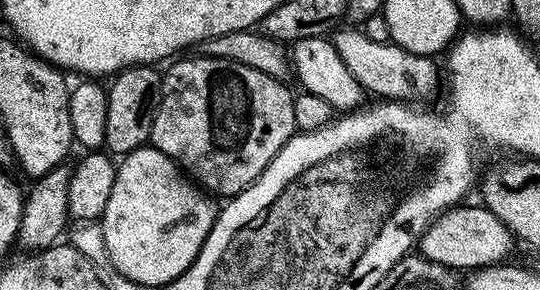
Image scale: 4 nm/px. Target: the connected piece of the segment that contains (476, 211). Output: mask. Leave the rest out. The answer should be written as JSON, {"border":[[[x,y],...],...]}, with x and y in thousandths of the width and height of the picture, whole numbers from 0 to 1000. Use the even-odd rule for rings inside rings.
{"border":[[[861,707],[833,710],[822,738],[802,755],[794,783],[776,810],[776,872],[780,886],[830,917],[831,928],[848,938],[867,938],[883,931],[889,917],[917,917],[933,907],[941,893],[935,886],[950,862],[954,810],[935,783],[931,759],[924,759],[924,745],[917,745],[917,731],[909,731],[898,707]]]}

